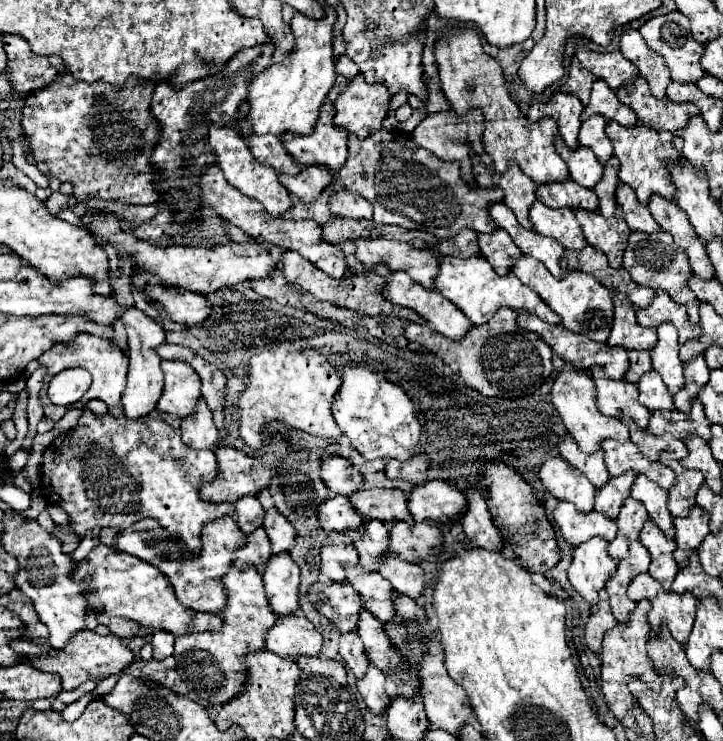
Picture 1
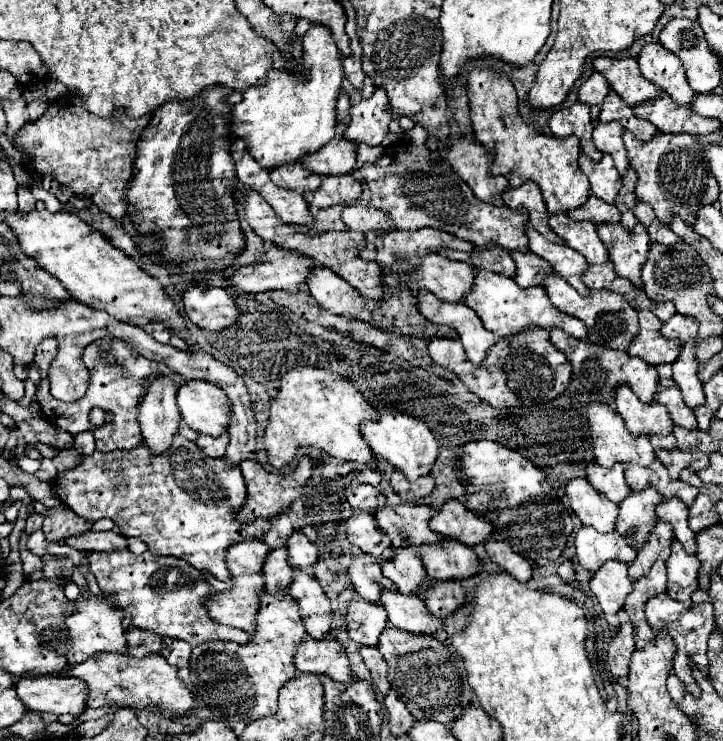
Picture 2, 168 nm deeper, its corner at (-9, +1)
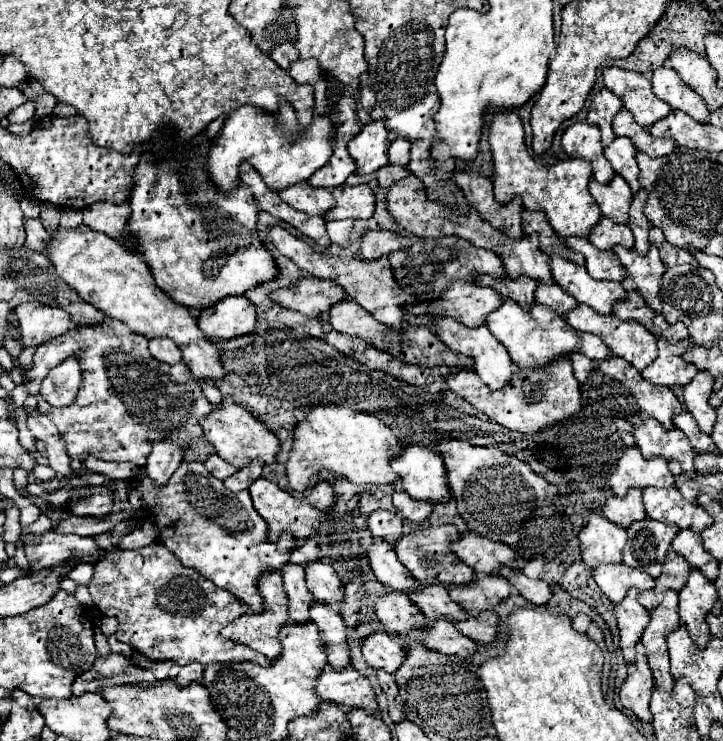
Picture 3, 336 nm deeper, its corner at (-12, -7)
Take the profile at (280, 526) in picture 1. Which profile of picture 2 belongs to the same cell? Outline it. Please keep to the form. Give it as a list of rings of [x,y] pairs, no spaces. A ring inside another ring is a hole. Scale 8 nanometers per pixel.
[[[295,530],[289,536],[287,550],[289,550],[289,564],[291,566],[299,566],[303,570],[311,570],[311,564],[319,556],[317,546],[309,542],[309,538],[303,534],[303,530]]]

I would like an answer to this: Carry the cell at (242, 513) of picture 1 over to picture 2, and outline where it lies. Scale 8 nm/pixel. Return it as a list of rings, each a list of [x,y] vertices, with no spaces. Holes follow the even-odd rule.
[[[281,512],[281,516],[273,516],[273,520],[269,520],[269,530],[265,532],[265,536],[261,538],[269,548],[279,548],[285,546],[285,540],[289,538],[289,532],[295,530],[295,526],[291,524],[291,518]]]

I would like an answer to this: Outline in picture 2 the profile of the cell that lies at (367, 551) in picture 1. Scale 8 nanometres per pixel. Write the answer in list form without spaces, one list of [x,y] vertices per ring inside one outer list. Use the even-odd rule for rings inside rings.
[[[415,546],[409,548],[393,548],[393,560],[379,560],[383,576],[387,576],[399,592],[417,592],[423,580],[431,580],[421,566],[419,554]]]

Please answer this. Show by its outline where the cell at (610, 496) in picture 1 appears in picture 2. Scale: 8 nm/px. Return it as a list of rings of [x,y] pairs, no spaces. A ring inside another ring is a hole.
[[[643,488],[641,492],[631,490],[631,494],[621,500],[619,504],[619,516],[615,530],[627,538],[627,542],[639,550],[643,542],[647,540],[657,514],[655,504],[661,500],[661,494],[653,488]]]

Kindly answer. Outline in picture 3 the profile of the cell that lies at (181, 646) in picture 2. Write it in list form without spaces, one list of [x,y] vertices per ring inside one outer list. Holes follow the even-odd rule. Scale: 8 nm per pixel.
[[[190,662],[188,666],[180,668],[180,676],[176,678],[176,686],[186,688],[186,684],[202,682],[202,676],[204,676],[204,666],[200,662]]]

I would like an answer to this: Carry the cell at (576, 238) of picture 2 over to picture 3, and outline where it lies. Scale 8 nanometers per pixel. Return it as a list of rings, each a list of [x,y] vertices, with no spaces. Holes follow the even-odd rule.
[[[568,238],[566,246],[574,252],[580,252],[586,258],[586,270],[594,280],[612,280],[622,282],[626,278],[624,266],[620,264],[614,252],[602,252],[590,244],[588,238]]]

